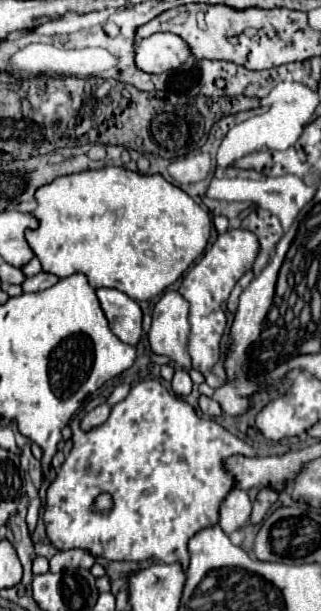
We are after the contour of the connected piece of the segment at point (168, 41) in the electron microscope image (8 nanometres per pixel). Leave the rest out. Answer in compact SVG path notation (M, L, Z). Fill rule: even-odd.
M154 33L152 37L142 39L134 51L136 67L154 75L178 69L188 57L192 57L188 45L174 33Z

